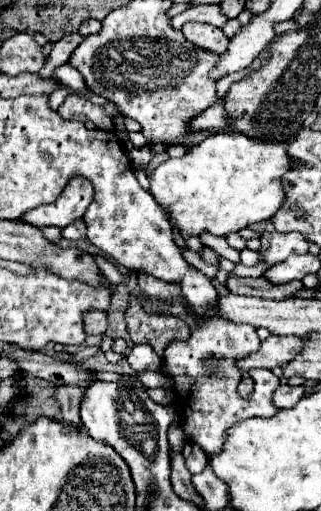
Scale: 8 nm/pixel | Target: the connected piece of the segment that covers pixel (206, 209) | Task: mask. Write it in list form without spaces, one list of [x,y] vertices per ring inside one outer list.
[[[238,132],[212,134],[204,142],[192,146],[182,158],[170,158],[162,162],[158,168],[154,168],[148,176],[150,194],[166,210],[168,218],[180,230],[184,240],[190,236],[200,236],[202,232],[226,236],[230,232],[248,228],[254,222],[268,220],[278,212],[278,208],[286,198],[280,178],[286,174],[286,170],[290,170],[290,158],[286,150],[288,144],[260,142]]]

